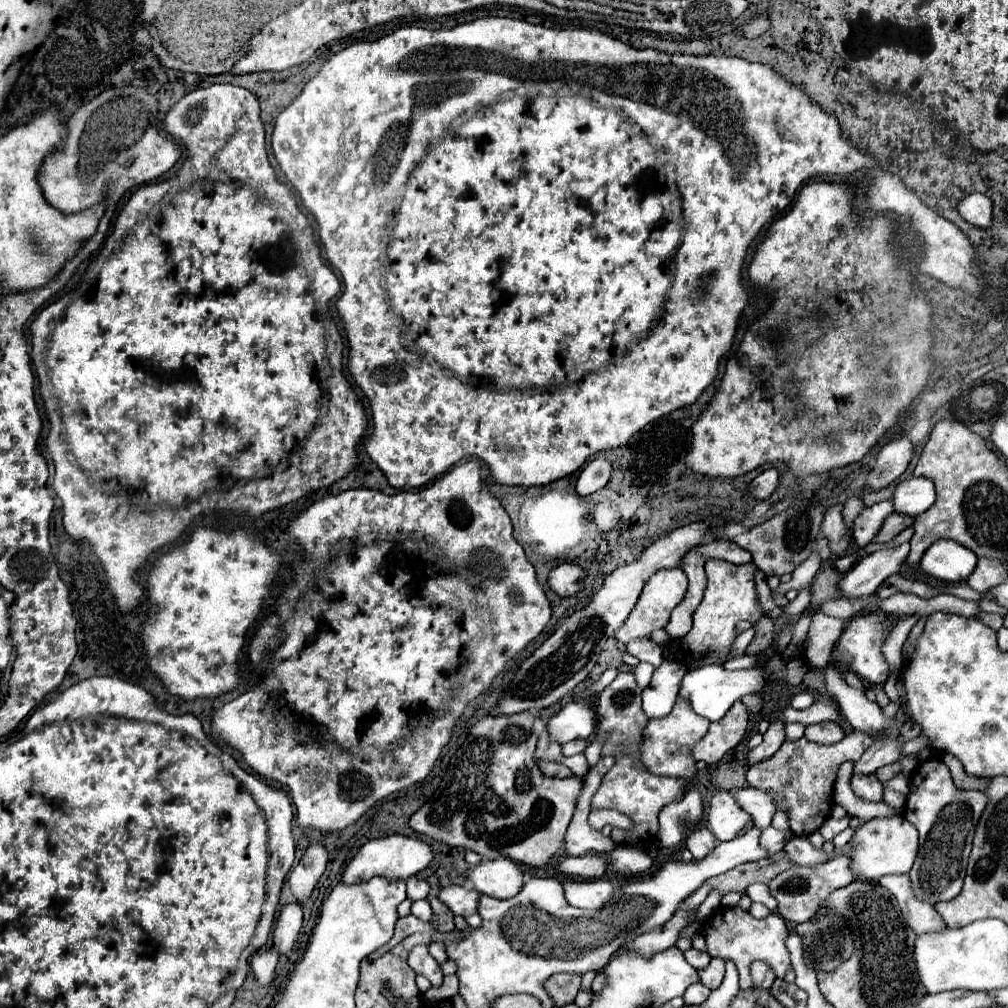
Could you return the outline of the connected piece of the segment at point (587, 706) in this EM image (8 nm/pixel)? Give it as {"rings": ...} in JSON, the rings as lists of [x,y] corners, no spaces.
{"rings":[[[590,701],[566,703],[558,715],[548,721],[548,731],[560,745],[574,739],[588,739],[596,733],[598,715]]]}

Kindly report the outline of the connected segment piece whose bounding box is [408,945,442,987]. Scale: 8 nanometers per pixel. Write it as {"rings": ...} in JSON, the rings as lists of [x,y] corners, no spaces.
{"rings":[[[418,945],[410,951],[410,957],[408,957],[408,965],[418,973],[418,975],[424,975],[426,979],[430,979],[430,983],[434,987],[438,987],[442,983],[442,971],[440,971],[440,965],[434,961],[434,957],[428,953],[428,947],[426,945]]]}

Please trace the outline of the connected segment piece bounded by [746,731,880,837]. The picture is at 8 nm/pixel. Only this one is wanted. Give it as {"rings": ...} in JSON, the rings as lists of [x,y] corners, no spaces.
{"rings":[[[852,731],[838,743],[818,745],[802,737],[798,741],[784,743],[776,755],[748,769],[746,779],[752,787],[768,791],[772,795],[776,809],[788,813],[792,833],[796,837],[802,837],[802,835],[814,833],[830,817],[832,803],[834,803],[832,785],[834,785],[836,767],[844,761],[856,761],[864,753],[864,749],[868,749],[876,739],[880,737]]]}

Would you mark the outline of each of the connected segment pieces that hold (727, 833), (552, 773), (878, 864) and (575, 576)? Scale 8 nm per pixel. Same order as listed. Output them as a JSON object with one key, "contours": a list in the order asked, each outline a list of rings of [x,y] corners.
{"contours":[[[[720,791],[712,797],[708,807],[708,823],[718,841],[730,841],[738,837],[748,827],[748,823],[752,827],[750,815],[738,807],[734,795],[728,791]]],[[[538,759],[536,763],[538,763],[540,771],[542,771],[544,775],[548,775],[548,777],[572,777],[572,771],[570,771],[566,765],[562,765],[562,763],[542,761],[542,759]]],[[[900,815],[880,817],[880,819],[876,817],[876,819],[862,823],[856,829],[850,845],[852,845],[852,849],[848,851],[850,869],[856,875],[856,879],[878,881],[882,875],[910,871],[914,857],[916,857],[916,851],[918,851],[918,833],[916,833],[916,827]]],[[[562,563],[550,571],[548,587],[558,597],[570,597],[570,595],[576,595],[580,591],[582,577],[584,577],[584,571],[578,565]]]]}

